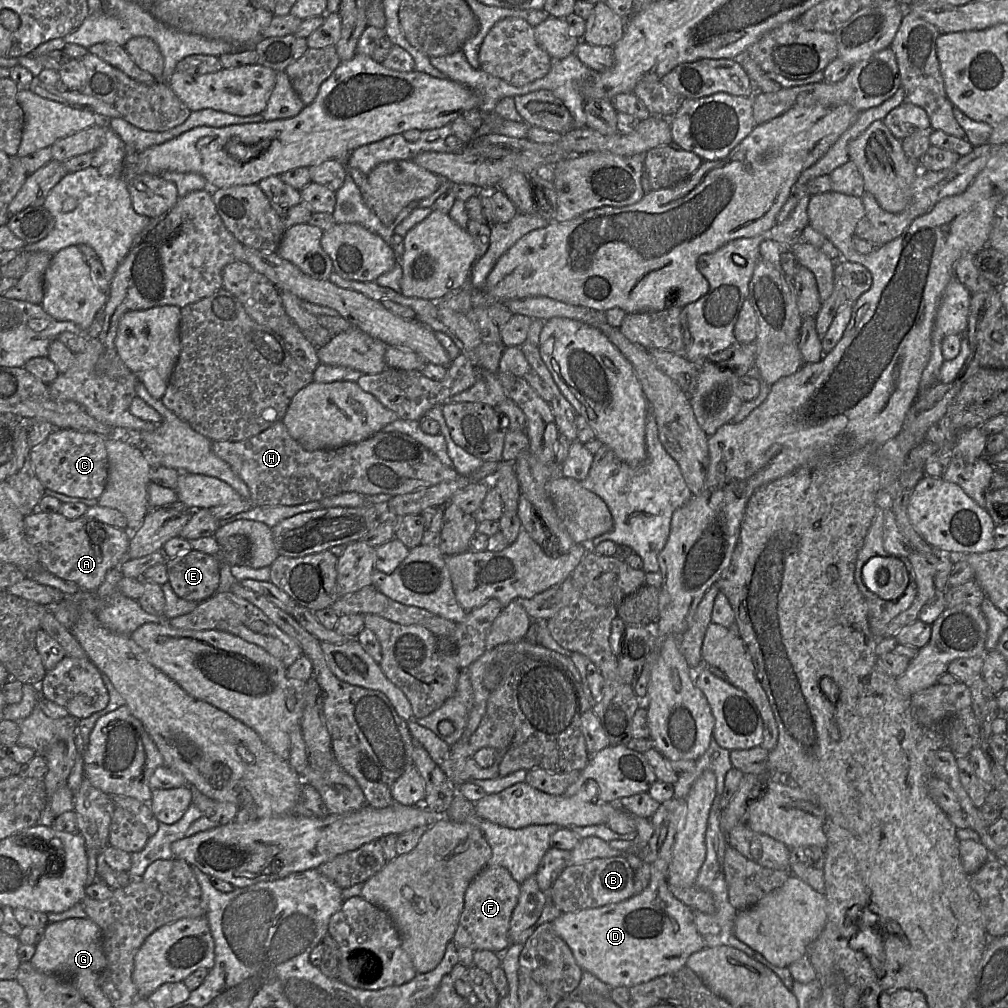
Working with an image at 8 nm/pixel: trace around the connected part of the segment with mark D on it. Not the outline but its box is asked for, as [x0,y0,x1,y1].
[553,797,706,988]

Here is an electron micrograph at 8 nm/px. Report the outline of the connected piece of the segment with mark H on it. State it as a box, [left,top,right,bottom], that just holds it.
[212,421,460,507]

